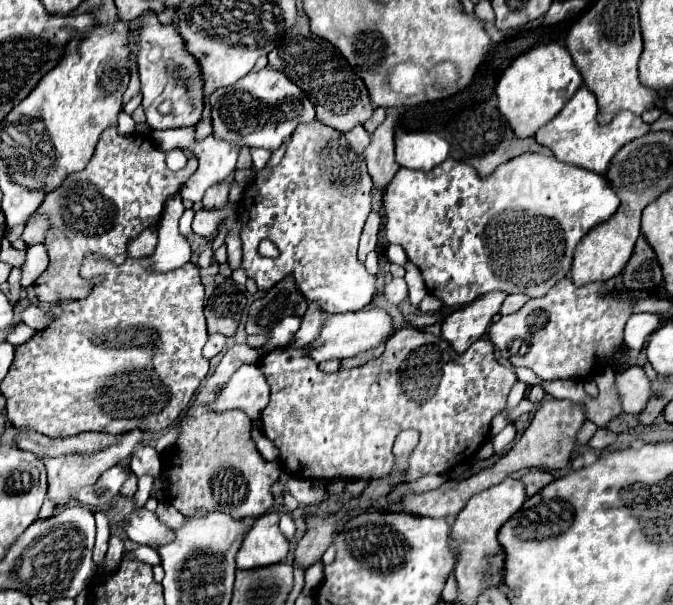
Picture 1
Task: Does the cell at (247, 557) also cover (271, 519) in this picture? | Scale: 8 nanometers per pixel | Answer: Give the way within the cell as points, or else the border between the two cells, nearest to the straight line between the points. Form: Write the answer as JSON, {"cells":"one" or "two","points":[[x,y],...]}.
{"cells":"one","points":[[249,547]]}

